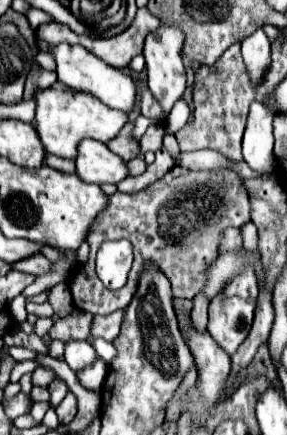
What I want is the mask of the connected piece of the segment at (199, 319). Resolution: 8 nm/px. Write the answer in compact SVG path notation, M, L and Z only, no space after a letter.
M198 294L192 302L194 302L194 308L192 308L194 326L198 330L204 330L204 326L208 324L208 304L210 304L210 300L204 294Z

